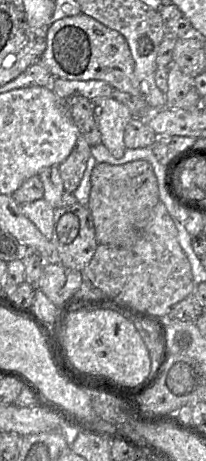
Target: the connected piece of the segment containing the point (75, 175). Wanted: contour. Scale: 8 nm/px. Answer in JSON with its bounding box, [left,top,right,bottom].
[58,134,91,193]

